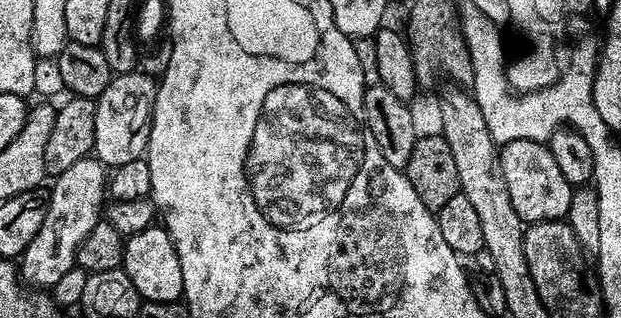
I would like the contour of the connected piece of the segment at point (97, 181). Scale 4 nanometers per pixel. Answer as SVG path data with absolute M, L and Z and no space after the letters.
M94 156L77 160L77 164L65 168L65 172L54 175L52 182L55 183L49 189L41 232L29 240L17 262L22 281L31 288L52 288L65 272L76 267L77 248L81 248L81 240L85 240L85 236L89 236L89 232L93 232L95 225L101 221L105 210L103 197L106 199L109 194L108 171Z

